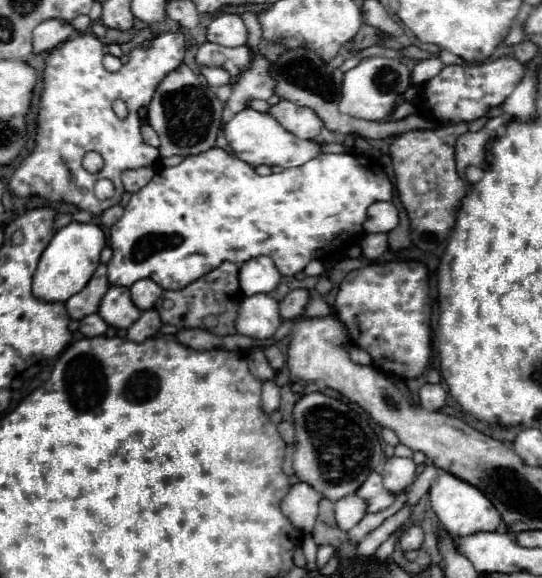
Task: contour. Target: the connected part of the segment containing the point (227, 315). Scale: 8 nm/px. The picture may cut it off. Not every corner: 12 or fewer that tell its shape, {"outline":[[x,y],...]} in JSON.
{"outline":[[238,264],[182,290],[164,290],[154,308],[164,324],[234,334],[242,292]]}

